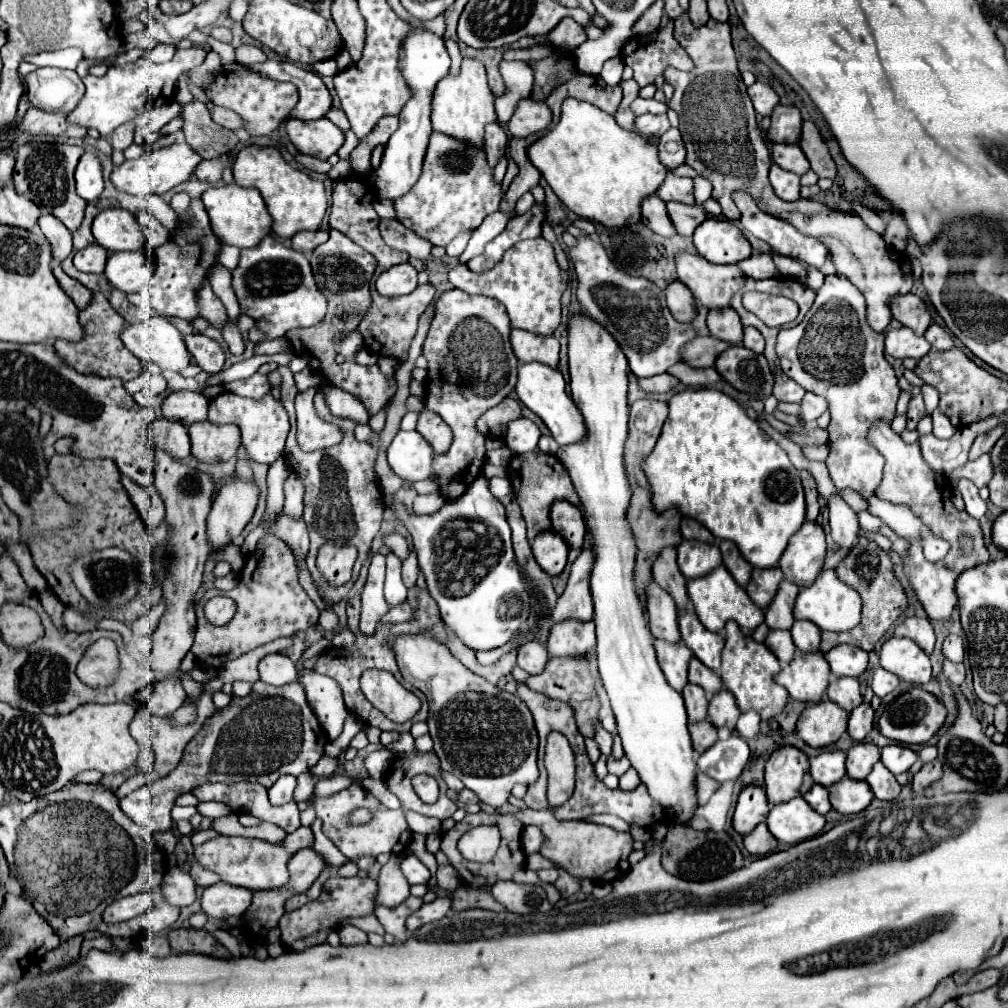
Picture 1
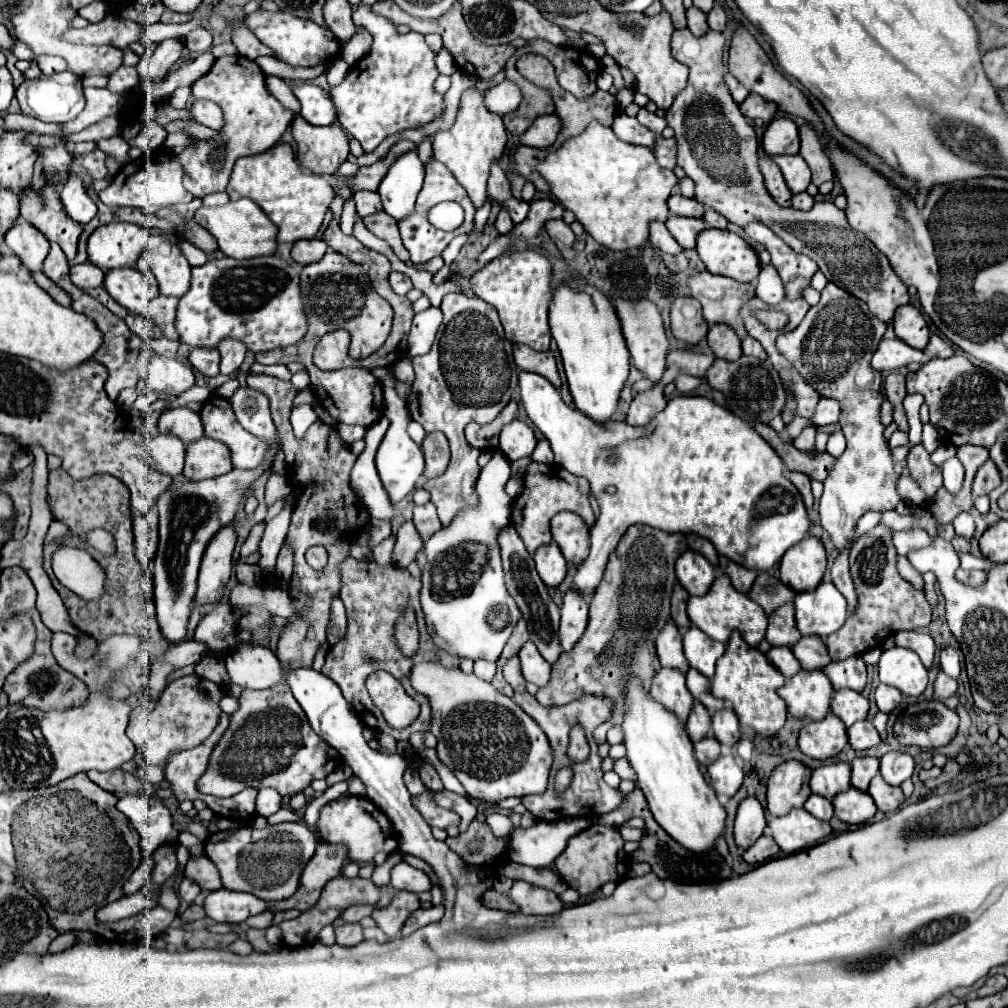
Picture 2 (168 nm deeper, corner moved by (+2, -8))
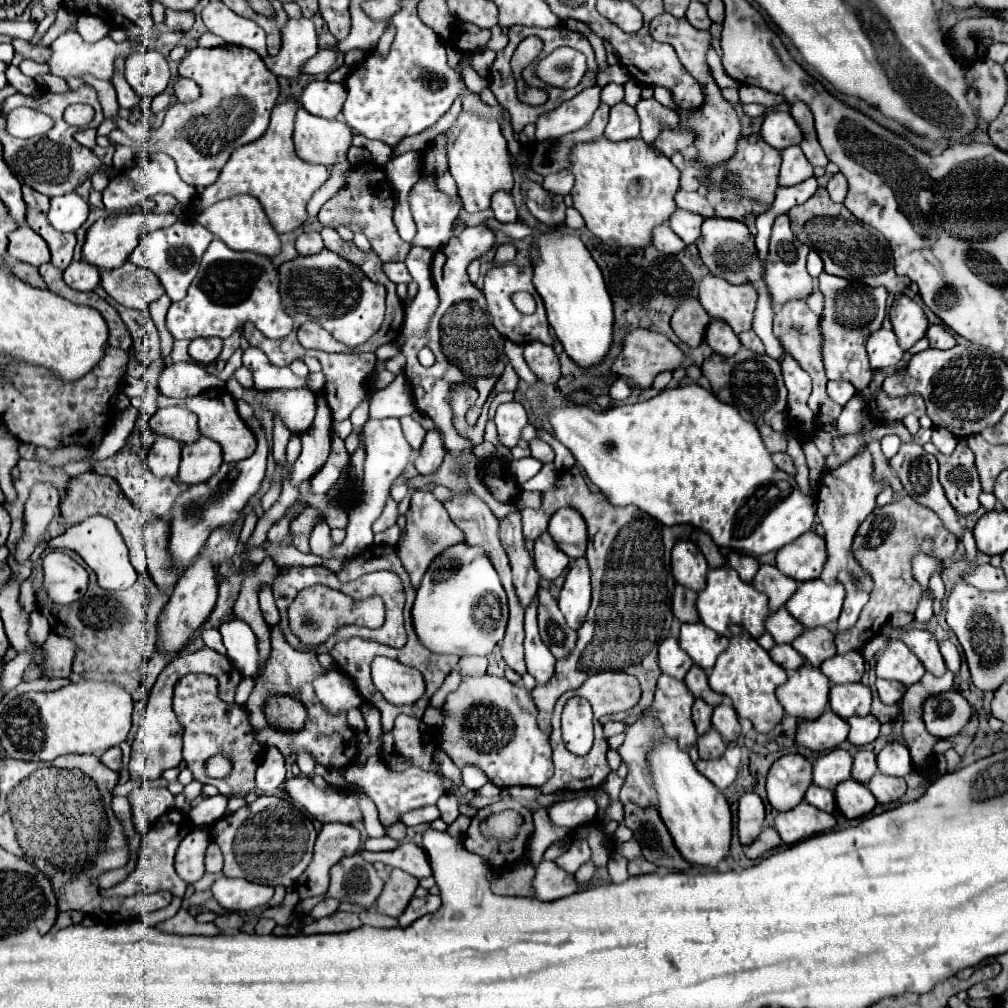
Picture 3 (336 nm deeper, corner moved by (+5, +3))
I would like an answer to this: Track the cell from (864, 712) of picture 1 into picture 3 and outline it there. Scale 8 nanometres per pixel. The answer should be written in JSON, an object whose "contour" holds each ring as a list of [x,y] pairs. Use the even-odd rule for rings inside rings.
{"contour":[[[869,714],[869,716],[853,716],[847,720],[849,724],[849,742],[855,744],[855,746],[865,746],[865,744],[871,744],[877,736],[879,736],[879,720]]]}

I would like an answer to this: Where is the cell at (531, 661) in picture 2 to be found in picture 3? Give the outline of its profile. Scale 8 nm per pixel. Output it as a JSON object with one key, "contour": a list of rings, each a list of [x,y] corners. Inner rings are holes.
{"contour":[[[537,594],[531,604],[525,608],[525,662],[527,672],[537,680],[537,684],[547,684],[555,672],[555,656],[541,642],[537,630]]]}

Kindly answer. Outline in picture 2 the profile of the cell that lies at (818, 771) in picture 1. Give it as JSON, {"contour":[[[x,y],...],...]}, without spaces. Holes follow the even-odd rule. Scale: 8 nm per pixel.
{"contour":[[[828,763],[812,771],[810,789],[816,795],[832,799],[834,795],[850,789],[850,765],[848,763]]]}

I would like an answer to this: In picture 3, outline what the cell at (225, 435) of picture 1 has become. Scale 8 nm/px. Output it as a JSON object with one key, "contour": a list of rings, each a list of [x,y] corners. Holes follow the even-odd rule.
{"contour":[[[199,438],[195,444],[183,446],[179,482],[187,486],[201,484],[207,478],[211,478],[221,464],[223,464],[223,458],[221,458],[219,444],[215,444],[215,440]]]}

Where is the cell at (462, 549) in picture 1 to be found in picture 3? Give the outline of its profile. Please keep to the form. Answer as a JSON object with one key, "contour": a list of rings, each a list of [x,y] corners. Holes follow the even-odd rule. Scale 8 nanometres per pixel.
{"contour":[[[467,542],[455,544],[455,548],[447,548],[447,552],[439,554],[433,562],[431,568],[425,572],[421,586],[417,588],[417,596],[413,602],[413,628],[419,638],[419,642],[435,652],[435,654],[455,654],[459,658],[463,656],[487,656],[495,650],[495,646],[503,640],[505,628],[507,628],[507,596],[505,590],[499,582],[499,576],[489,562],[487,554],[483,548],[469,546]]]}

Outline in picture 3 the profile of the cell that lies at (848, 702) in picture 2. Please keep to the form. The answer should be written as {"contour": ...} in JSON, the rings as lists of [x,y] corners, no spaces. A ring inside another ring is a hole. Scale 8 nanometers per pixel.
{"contour":[[[861,682],[839,684],[831,688],[829,704],[831,704],[831,710],[841,718],[867,716],[871,708],[871,690]]]}

